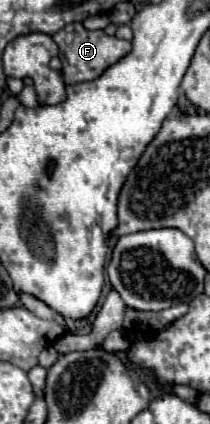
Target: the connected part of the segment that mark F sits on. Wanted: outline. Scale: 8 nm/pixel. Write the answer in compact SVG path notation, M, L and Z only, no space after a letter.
M82 23L66 25L58 33L54 33L52 39L60 49L58 57L62 61L62 77L64 77L64 81L68 85L82 83L82 81L92 81L92 79L100 77L102 71L108 65L116 63L118 59L122 59L132 49L130 41L124 41L124 39L118 39L118 37L110 37L104 31L88 31L88 29L82 27Z

